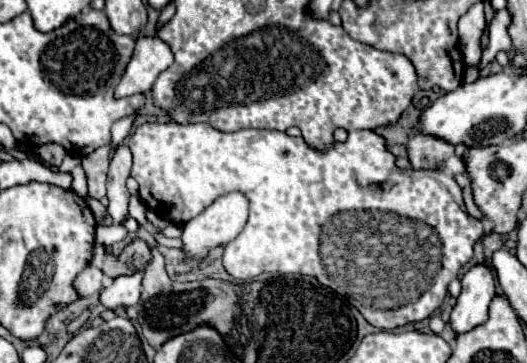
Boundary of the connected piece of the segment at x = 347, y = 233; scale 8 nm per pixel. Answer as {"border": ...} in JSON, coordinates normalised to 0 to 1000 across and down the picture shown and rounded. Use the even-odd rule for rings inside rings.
{"border":[[[273,339],[266,350],[258,350],[258,361],[243,377],[243,405],[254,427],[254,455],[250,455],[250,488],[262,499],[266,510],[266,548],[273,554],[273,565],[288,581],[296,581],[300,592],[323,592],[311,598],[326,614],[353,614],[364,598],[372,598],[380,581],[387,581],[410,543],[436,532],[436,526],[459,526],[472,548],[472,598],[467,625],[459,631],[459,642],[436,664],[425,686],[425,736],[429,747],[448,763],[448,769],[478,769],[501,747],[531,747],[531,752],[565,752],[565,758],[588,758],[600,763],[611,785],[634,796],[638,807],[645,807],[649,818],[657,818],[683,862],[687,873],[713,906],[725,912],[740,912],[751,901],[763,901],[770,890],[789,890],[801,884],[808,873],[816,873],[835,835],[846,818],[846,791],[858,769],[865,769],[877,747],[877,736],[896,713],[896,680],[899,669],[915,653],[918,625],[911,603],[896,603],[880,570],[877,554],[877,526],[869,515],[869,504],[850,488],[839,466],[755,466],[751,460],[751,433],[736,416],[732,388],[725,372],[717,372],[706,355],[687,355],[687,361],[664,361],[657,394],[634,394],[634,405],[619,421],[607,427],[600,416],[592,416],[573,377],[546,377],[543,366],[531,361],[509,361],[509,355],[455,355],[455,361],[414,361],[406,350],[398,350],[395,339],[361,339],[361,344],[342,344],[342,339]],[[619,614],[619,647],[634,647],[630,636],[622,636],[622,625],[630,620],[630,631],[645,631],[645,736],[634,730],[634,702],[626,702],[626,686],[619,697],[607,697],[607,653],[611,653],[611,625]]]}

